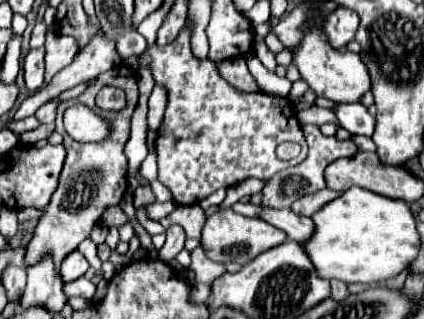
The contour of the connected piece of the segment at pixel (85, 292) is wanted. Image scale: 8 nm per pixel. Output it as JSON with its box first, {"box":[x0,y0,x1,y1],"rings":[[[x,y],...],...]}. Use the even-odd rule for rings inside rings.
{"box":[63,276,97,300],"rings":[[[81,276],[81,278],[65,284],[63,292],[65,292],[65,296],[81,296],[81,298],[93,300],[95,292],[97,292],[97,286],[93,282],[89,282],[89,280],[83,280],[83,276]]]}

